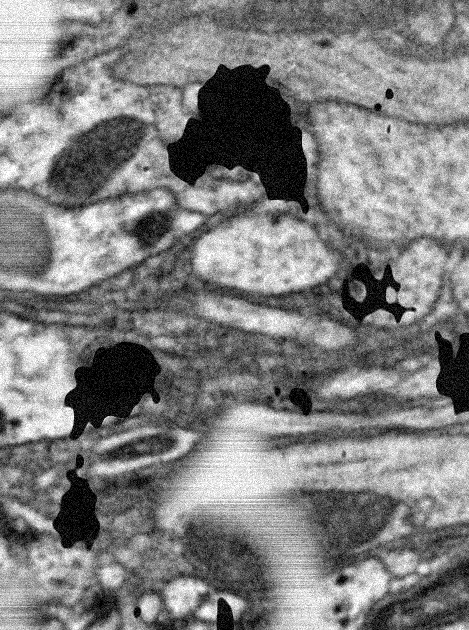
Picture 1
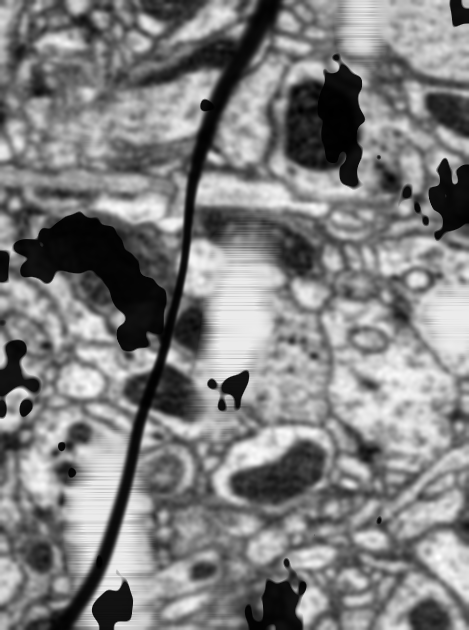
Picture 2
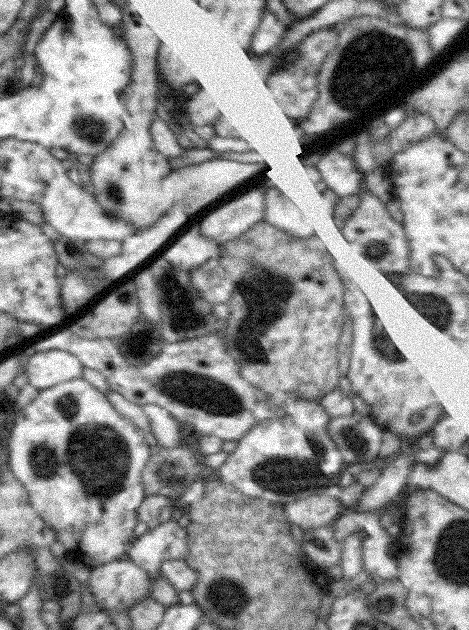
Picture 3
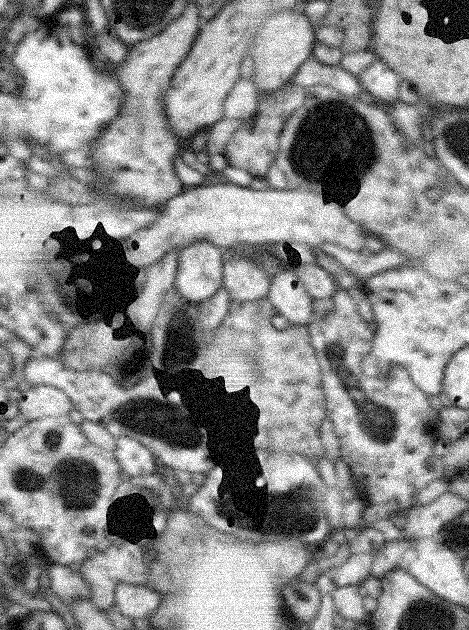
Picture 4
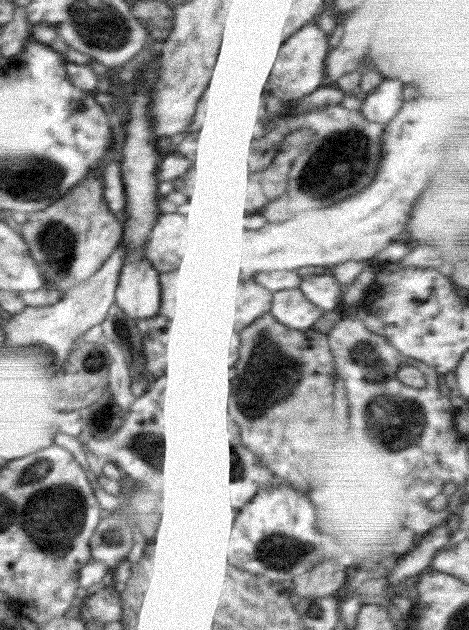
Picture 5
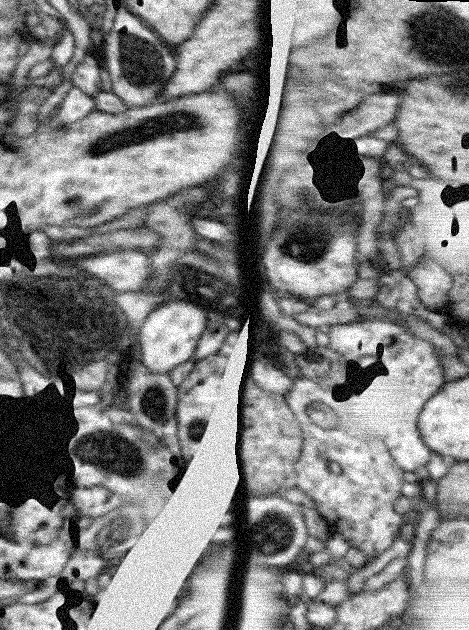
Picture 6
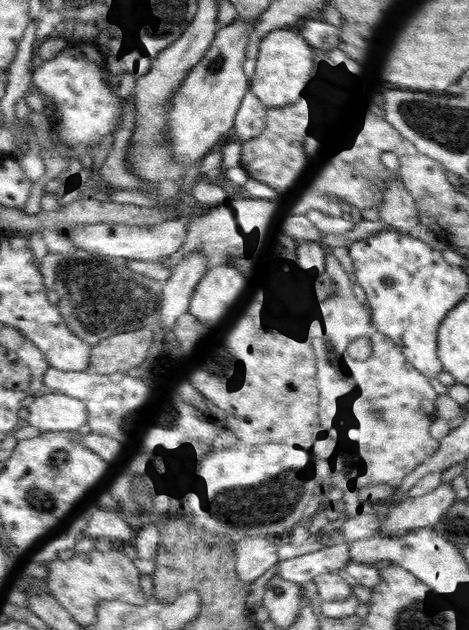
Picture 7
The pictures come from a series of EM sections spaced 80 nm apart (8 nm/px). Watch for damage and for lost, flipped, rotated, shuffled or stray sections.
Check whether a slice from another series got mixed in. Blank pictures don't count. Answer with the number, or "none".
1

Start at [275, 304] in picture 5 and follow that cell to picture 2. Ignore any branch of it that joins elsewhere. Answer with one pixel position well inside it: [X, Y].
[313, 295]

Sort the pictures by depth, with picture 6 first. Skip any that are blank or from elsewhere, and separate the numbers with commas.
6, 2, 7, 4, 3, 5

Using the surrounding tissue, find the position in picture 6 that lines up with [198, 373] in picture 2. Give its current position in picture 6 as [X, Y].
[154, 440]

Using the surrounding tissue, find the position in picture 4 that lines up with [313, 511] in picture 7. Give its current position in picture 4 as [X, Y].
[331, 523]

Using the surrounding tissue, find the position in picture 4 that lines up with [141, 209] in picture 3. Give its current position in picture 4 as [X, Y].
[142, 204]

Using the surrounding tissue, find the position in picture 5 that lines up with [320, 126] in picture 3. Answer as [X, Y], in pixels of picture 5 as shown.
[282, 216]

